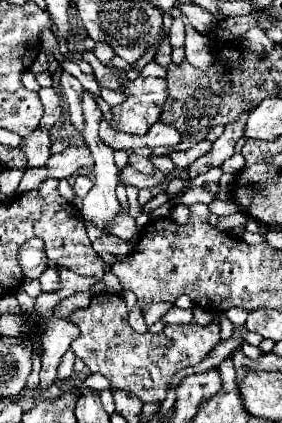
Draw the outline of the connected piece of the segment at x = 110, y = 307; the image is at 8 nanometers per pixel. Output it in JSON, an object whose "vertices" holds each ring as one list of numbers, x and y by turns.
{"vertices":[[111,292,93,296,87,308,71,314,71,322,75,322,81,330,93,330,93,336,79,336,71,344,75,356,81,358,91,372,107,376,111,388,121,388,133,396,139,396,143,402,159,404,167,396,171,378,181,368,199,364,221,340,217,322,211,322,211,326,167,324,159,334,137,334,127,322,123,296]]}

